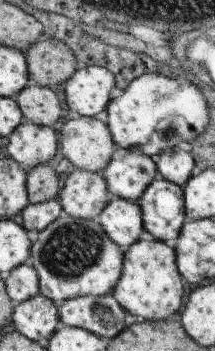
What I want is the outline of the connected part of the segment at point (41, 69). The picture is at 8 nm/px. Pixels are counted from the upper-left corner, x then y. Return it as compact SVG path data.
M39 39L28 48L25 58L29 78L50 89L70 80L77 70L72 50L57 39Z

